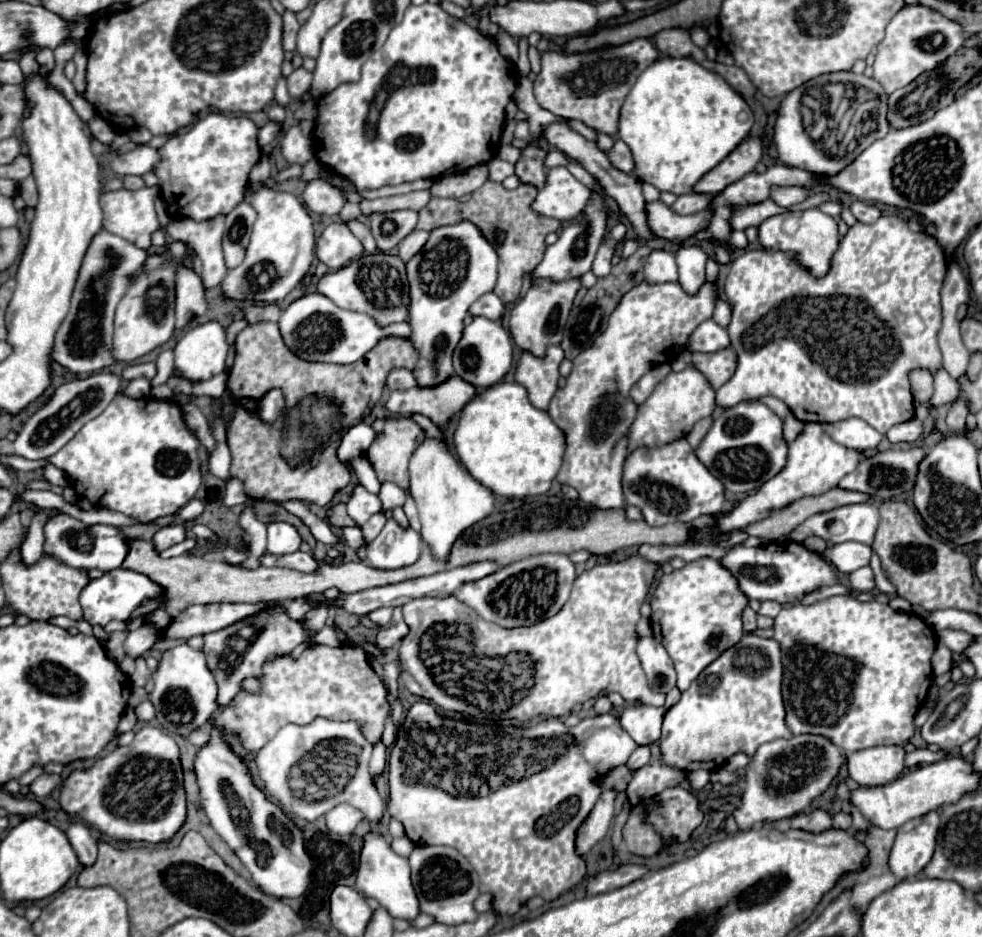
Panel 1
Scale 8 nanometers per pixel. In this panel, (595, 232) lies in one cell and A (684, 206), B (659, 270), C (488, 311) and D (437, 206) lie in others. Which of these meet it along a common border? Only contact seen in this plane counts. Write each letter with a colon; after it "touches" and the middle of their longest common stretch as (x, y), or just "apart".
A: apart
B: apart
C: apart
D: touches (541, 259)

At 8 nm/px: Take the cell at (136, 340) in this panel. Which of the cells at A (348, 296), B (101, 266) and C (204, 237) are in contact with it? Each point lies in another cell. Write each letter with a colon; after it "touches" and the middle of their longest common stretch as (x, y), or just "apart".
A: apart
B: touches (118, 304)
C: touches (182, 241)

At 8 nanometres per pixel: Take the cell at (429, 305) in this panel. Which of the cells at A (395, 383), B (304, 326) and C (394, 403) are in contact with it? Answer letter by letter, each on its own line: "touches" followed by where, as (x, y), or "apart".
A: touches (415, 377)
B: touches (410, 329)
C: touches (436, 384)

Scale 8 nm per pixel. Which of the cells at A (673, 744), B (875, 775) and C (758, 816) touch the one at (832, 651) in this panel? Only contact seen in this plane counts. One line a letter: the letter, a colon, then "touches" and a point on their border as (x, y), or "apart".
A: touches (781, 686)
B: touches (875, 745)
C: touches (827, 738)

